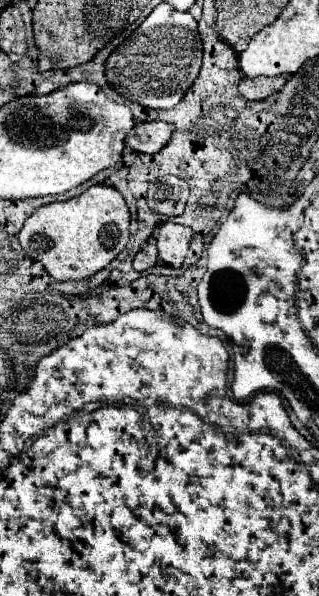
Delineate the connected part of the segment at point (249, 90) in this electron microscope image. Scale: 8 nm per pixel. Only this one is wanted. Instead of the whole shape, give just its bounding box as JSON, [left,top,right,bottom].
[238,76,286,100]

